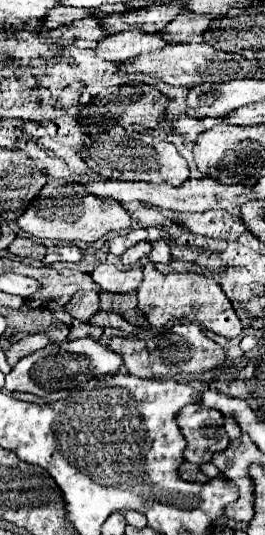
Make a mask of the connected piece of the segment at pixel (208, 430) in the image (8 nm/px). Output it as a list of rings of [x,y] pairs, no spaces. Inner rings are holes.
[[[187,404],[177,416],[177,424],[187,438],[187,462],[209,462],[215,452],[225,450],[229,444],[229,436],[223,428],[223,414],[215,408],[207,408],[203,404]]]

